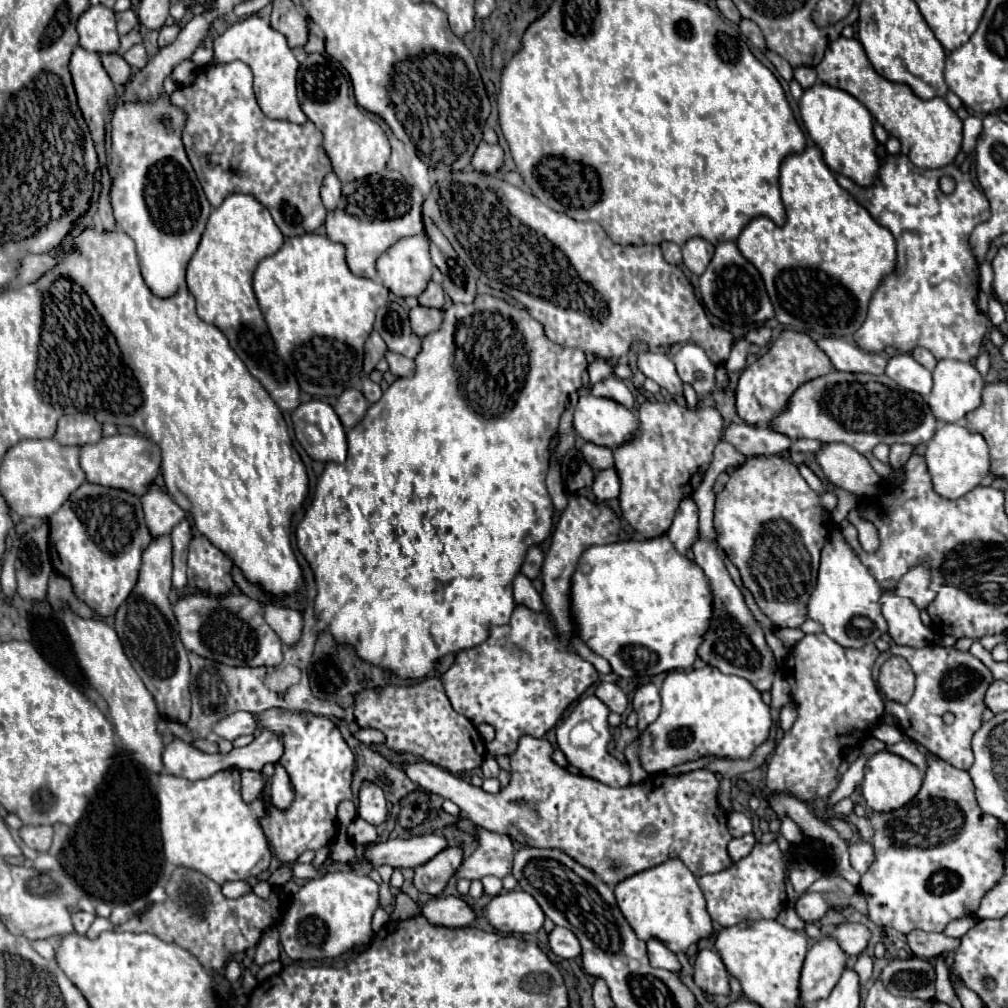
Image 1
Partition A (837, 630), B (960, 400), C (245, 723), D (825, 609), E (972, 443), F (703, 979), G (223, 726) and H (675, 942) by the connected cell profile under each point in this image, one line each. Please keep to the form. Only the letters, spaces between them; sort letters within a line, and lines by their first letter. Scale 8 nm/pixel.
A D
B
C G
E
F
H

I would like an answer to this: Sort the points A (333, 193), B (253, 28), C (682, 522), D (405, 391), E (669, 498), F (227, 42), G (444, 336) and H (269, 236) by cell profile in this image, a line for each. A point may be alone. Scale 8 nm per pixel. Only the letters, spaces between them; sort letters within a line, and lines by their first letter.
A
B F
C
D G
E
H

